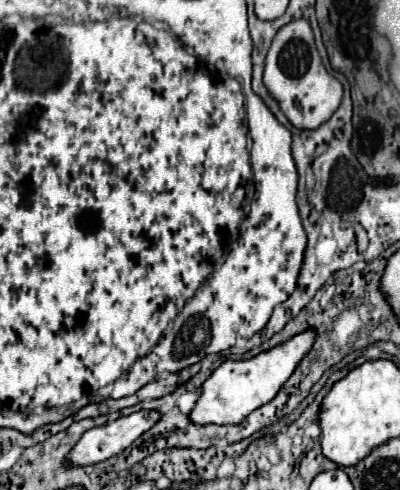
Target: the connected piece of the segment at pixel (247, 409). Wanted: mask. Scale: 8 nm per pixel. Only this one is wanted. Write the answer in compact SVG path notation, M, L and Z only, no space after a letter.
M314 328L294 334L286 342L260 352L248 360L226 360L222 362L212 376L202 384L202 394L190 412L192 422L196 424L240 424L252 410L270 402L284 382L292 376L300 360L310 352L316 340Z

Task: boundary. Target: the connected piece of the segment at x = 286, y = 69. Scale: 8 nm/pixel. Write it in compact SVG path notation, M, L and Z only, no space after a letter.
M292 20L276 32L266 56L264 84L268 92L278 100L282 112L300 130L316 130L332 118L332 112L340 106L342 84L330 76L316 50L314 34L308 20Z

